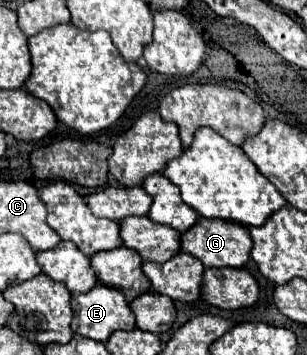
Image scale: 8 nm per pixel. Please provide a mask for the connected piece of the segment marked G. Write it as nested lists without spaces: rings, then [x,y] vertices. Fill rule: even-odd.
[[[201,217],[181,235],[181,251],[197,257],[205,267],[243,267],[251,255],[251,237],[245,225]]]

